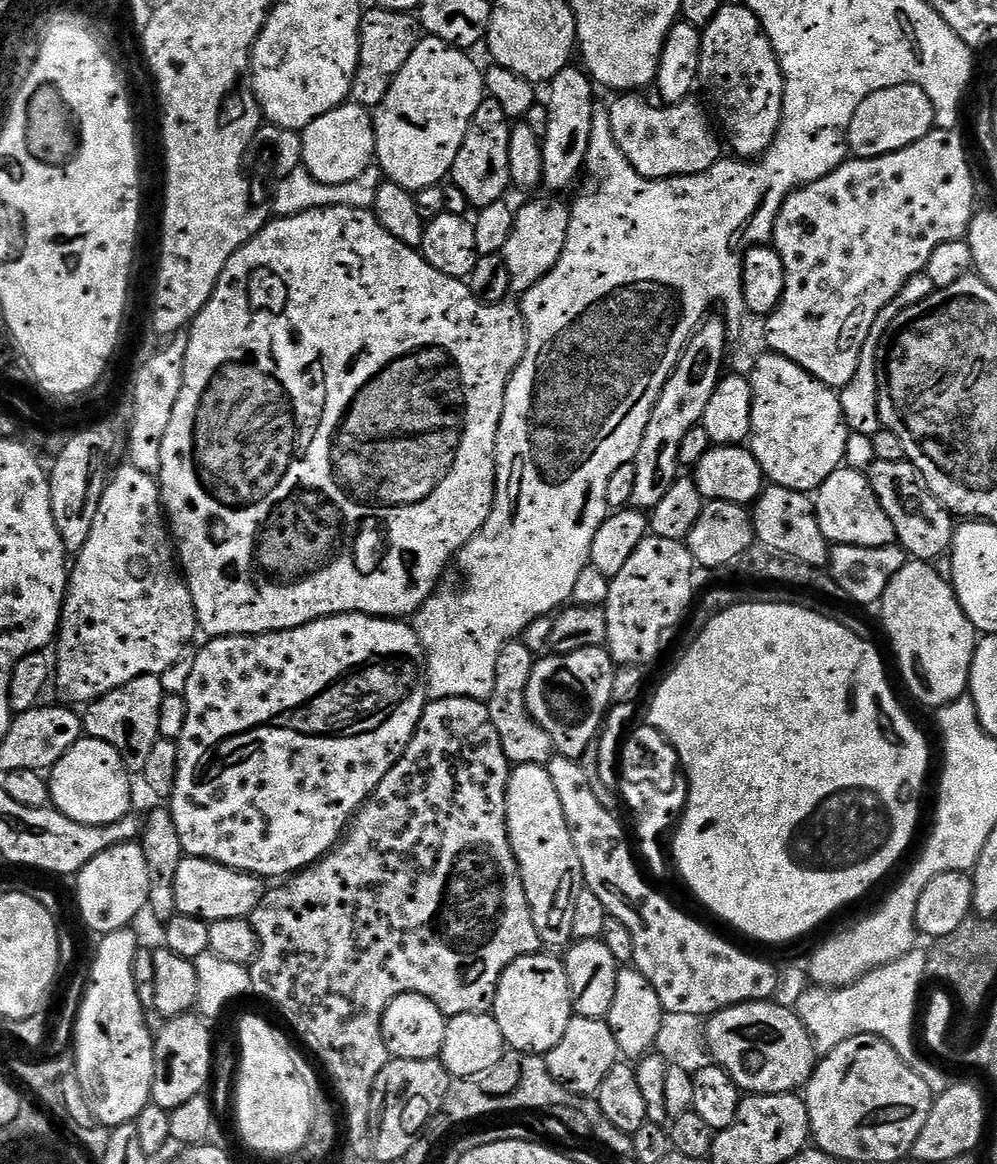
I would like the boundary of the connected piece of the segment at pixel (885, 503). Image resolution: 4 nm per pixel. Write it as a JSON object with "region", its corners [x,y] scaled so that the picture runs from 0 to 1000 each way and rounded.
{"region":[[[910,394],[901,397],[879,395],[873,399],[869,408],[881,431],[885,431],[885,438],[889,438],[893,448],[897,448],[903,470],[911,473],[915,481],[939,483],[946,474],[948,477],[954,472],[956,441],[931,420],[916,399],[912,399]]]}

